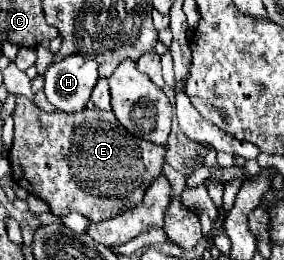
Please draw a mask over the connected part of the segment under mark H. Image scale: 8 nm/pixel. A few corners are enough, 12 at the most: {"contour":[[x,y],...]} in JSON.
{"contour":[[73,54],[45,72],[57,110],[87,106],[97,62]]}

